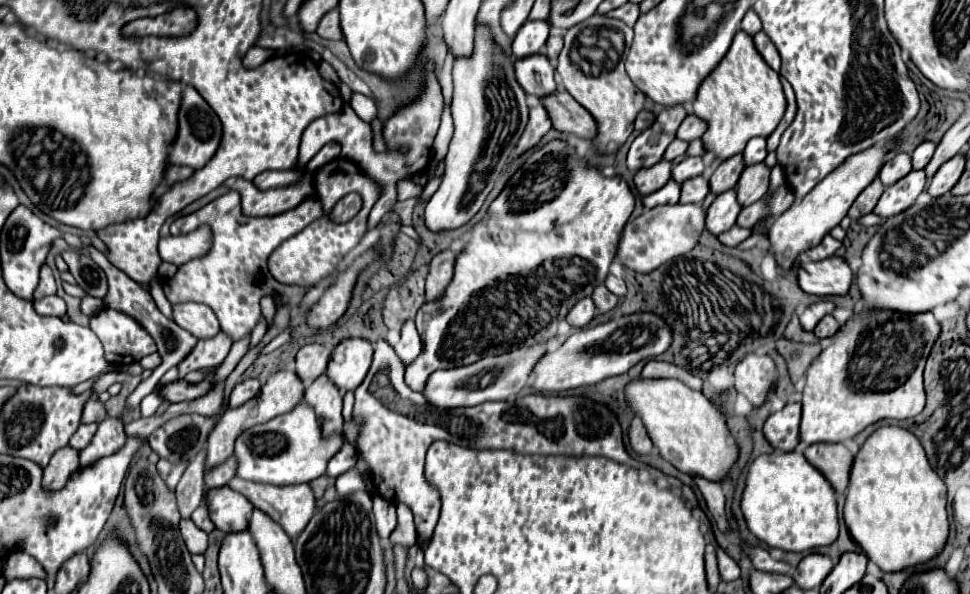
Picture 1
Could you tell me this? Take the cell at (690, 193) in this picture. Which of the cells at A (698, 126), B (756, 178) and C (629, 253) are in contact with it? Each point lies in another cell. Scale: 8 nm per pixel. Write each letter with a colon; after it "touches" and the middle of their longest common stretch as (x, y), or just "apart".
A: apart
B: apart
C: touches (689, 203)

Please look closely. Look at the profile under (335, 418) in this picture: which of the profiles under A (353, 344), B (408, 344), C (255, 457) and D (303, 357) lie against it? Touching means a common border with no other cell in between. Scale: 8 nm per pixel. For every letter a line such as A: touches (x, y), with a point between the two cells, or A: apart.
A: touches (333, 383)
B: apart
C: touches (319, 419)
D: touches (315, 379)

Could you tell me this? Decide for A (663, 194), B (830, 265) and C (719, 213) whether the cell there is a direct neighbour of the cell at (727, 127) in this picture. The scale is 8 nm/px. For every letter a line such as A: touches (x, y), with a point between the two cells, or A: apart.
A: apart
B: apart
C: apart

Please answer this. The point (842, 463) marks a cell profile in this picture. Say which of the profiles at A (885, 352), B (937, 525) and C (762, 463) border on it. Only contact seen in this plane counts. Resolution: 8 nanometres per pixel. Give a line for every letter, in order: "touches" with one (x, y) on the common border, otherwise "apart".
A: touches (825, 442)
B: touches (849, 474)
C: touches (820, 471)

